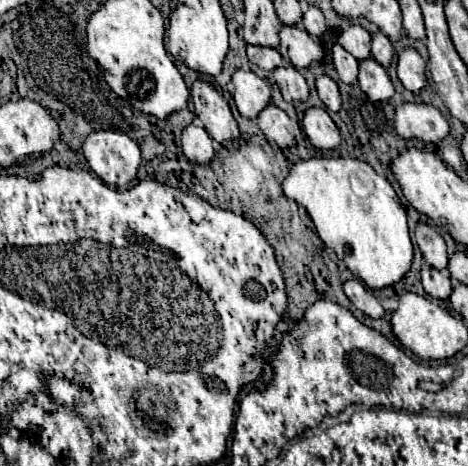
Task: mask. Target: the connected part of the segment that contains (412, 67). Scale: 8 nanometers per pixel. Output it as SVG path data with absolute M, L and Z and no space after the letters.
M412 47L398 55L398 79L406 89L418 93L426 85L426 61Z

